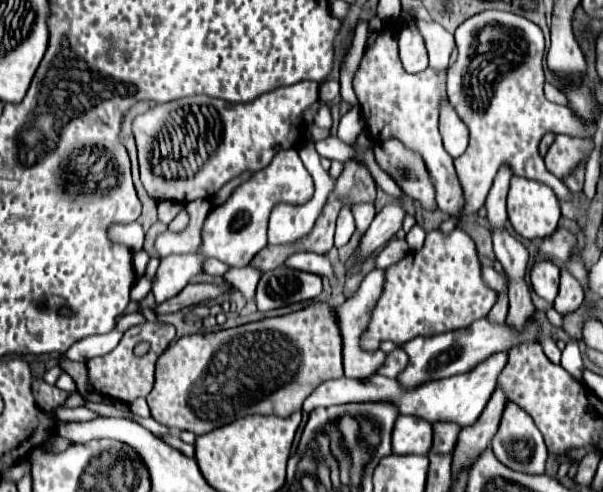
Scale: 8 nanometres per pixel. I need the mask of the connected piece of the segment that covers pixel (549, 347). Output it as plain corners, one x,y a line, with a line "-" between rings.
479,319
465,329
447,331
447,333
433,335
433,337
417,337
417,339
409,341
407,345
403,345
405,353
409,355
409,367
405,367
405,371
401,371
401,375
397,375
397,381
401,383
401,387
413,389
413,387
419,387
421,383
427,383
427,381
433,381
433,379
447,379
449,375
461,375
461,373
477,367
477,363
485,361
489,355
499,353
499,351
507,351
507,349
523,343
525,333
531,333
529,339
539,341
543,345
543,351
545,351
545,355
550,361
553,361
553,363
561,361
561,351
557,349
553,339
543,337
539,327
533,321
529,321
525,331
519,335
513,329
509,329
507,325
493,325
487,319

